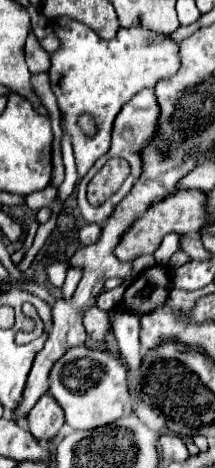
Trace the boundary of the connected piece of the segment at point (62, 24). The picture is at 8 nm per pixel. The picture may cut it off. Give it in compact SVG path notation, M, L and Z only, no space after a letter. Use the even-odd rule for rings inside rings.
M58 19L56 35L62 41L60 51L52 55L50 83L62 111L62 123L72 139L74 159L78 167L78 179L82 179L98 157L110 149L112 121L118 111L142 89L152 89L160 79L172 77L180 69L178 43L168 35L152 33L144 27L120 29L110 41L100 39L90 27L74 19ZM80 113L92 113L96 121L96 135L92 139L76 127Z

